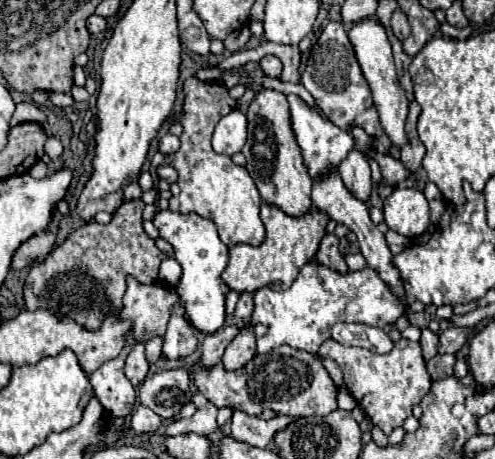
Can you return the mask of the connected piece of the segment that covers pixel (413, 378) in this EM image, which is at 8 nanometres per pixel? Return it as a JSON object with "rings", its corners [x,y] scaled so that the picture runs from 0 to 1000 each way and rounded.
{"rings":[[[673,739],[657,743],[640,769],[644,782],[673,782],[689,808],[693,830],[717,874],[737,891],[737,904],[762,926],[778,948],[790,948],[794,935],[810,930],[822,908],[830,908],[830,891],[846,878],[871,847],[871,826],[859,804],[859,782],[851,773],[851,752],[810,739],[798,747],[794,765],[782,773],[754,769],[729,756],[697,756]]]}

